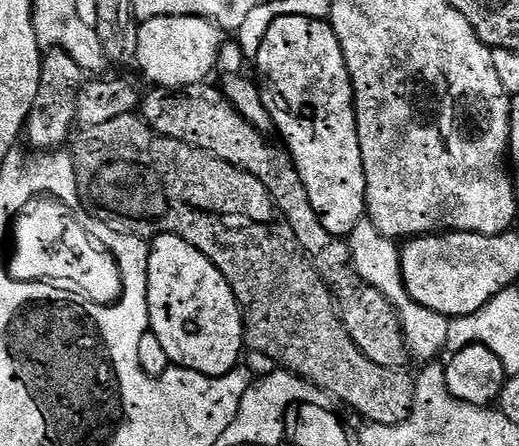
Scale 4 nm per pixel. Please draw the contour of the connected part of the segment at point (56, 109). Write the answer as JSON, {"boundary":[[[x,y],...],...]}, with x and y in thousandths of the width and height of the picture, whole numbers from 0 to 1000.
{"boundary":[[[102,110],[83,121],[77,141],[77,184],[73,186],[73,215],[66,222],[66,240],[54,260],[50,283],[50,316],[64,325],[69,339],[108,339],[139,298],[139,280],[148,278],[146,224],[150,204],[166,179],[162,157],[143,141],[135,123],[116,110]]]}

